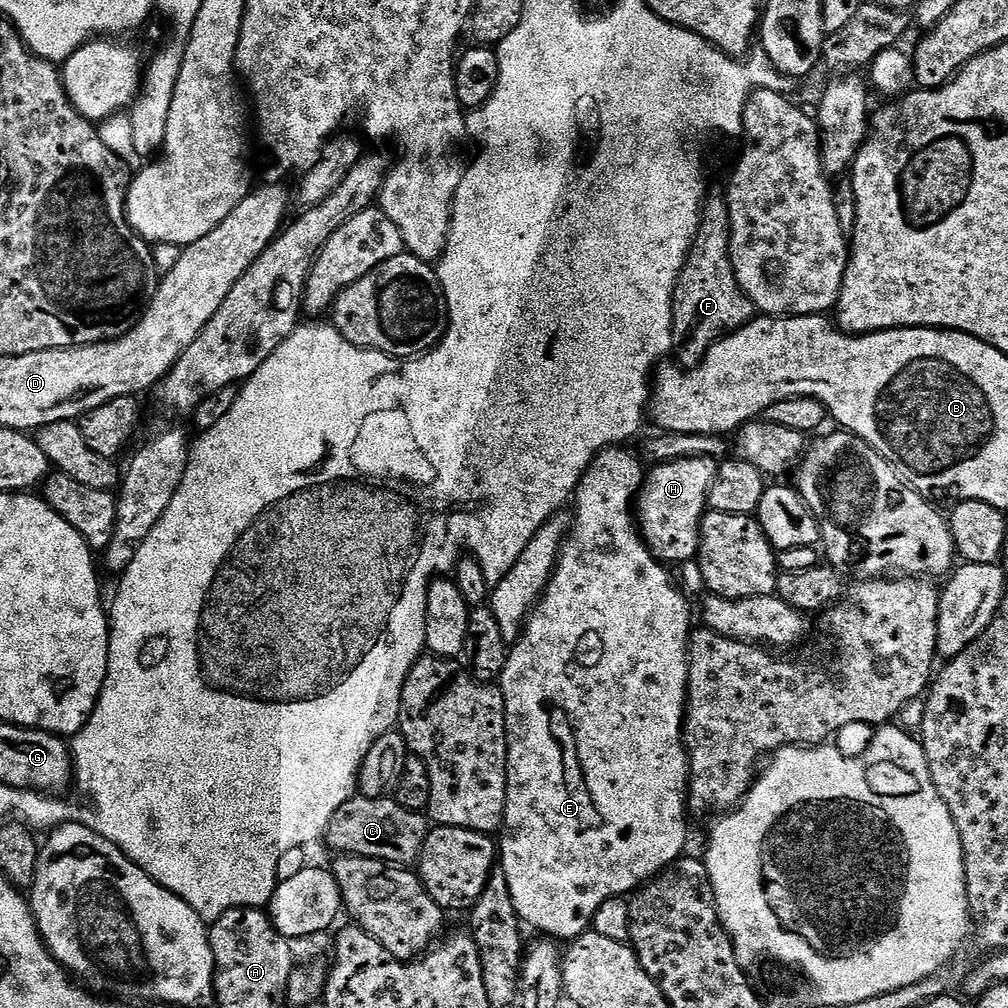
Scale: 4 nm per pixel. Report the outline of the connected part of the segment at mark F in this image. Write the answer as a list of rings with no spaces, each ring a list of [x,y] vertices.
[[[709,195],[702,205],[700,225],[672,295],[672,346],[675,363],[685,370],[698,366],[701,358],[721,338],[736,332],[743,324],[749,324],[756,315],[755,306],[738,286],[738,278],[730,262],[728,201],[723,195]]]

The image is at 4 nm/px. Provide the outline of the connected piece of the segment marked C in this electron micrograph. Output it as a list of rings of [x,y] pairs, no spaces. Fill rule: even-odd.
[[[357,794],[334,810],[334,818],[330,818],[328,823],[326,841],[336,854],[365,856],[383,864],[412,866],[420,859],[429,831],[429,821],[421,813],[408,812],[395,798],[375,800]]]

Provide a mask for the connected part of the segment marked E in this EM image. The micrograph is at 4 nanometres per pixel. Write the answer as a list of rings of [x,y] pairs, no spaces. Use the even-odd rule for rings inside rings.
[[[624,446],[605,448],[592,459],[588,471],[580,479],[574,497],[576,513],[571,513],[571,527],[560,546],[556,568],[544,587],[544,595],[528,613],[520,636],[511,645],[498,679],[500,693],[504,695],[504,717],[508,731],[508,785],[502,835],[498,840],[498,868],[506,874],[506,882],[510,882],[510,898],[514,898],[514,910],[520,915],[521,921],[557,942],[571,942],[589,931],[594,914],[602,902],[615,896],[627,897],[633,890],[647,884],[652,877],[659,876],[685,855],[684,847],[688,844],[690,801],[688,752],[684,748],[684,714],[688,703],[688,641],[694,623],[688,600],[676,589],[668,573],[671,571],[652,555],[640,537],[634,515],[634,498],[640,495],[640,487],[644,484],[646,464],[639,455],[636,457],[626,449]]]

